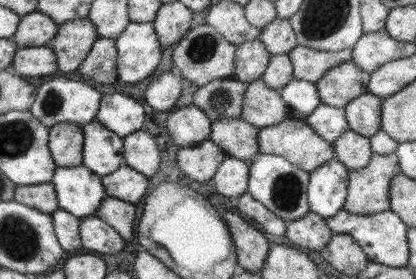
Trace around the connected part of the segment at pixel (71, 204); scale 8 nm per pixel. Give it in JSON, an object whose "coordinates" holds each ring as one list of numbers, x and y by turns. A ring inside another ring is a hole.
{"coordinates":[[86,165,57,167,52,179,60,209,80,218,94,215,108,197,103,179]]}

